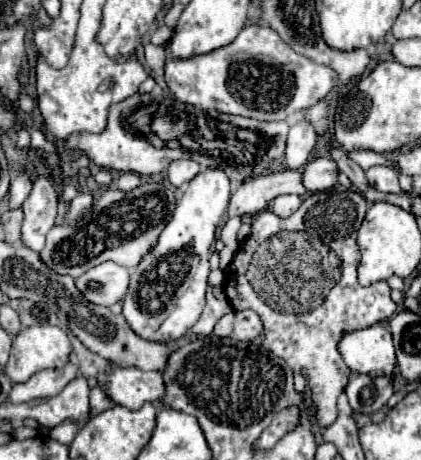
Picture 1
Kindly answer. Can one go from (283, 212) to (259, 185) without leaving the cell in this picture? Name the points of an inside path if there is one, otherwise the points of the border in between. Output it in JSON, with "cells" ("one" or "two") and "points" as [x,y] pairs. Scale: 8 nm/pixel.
{"cells":"two","points":[[268,208],[269,205],[271,205],[271,201],[274,201],[278,196],[281,195],[295,194],[301,196],[303,199]]}

